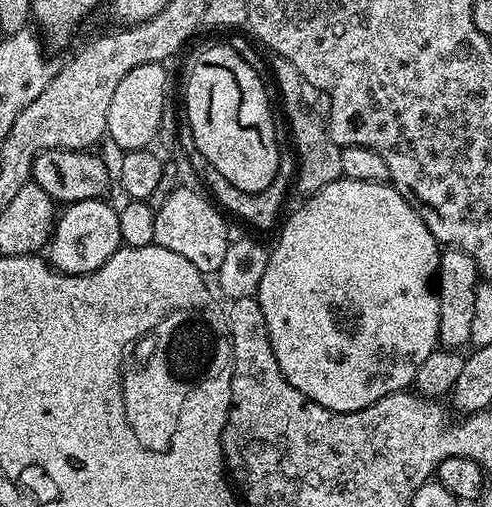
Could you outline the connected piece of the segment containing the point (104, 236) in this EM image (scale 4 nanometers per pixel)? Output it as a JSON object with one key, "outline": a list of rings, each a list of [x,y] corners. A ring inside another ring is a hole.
{"outline":[[[108,199],[84,200],[68,205],[56,219],[53,235],[47,245],[47,259],[54,268],[72,276],[86,276],[99,270],[122,247],[119,234],[118,209],[108,204]]]}

